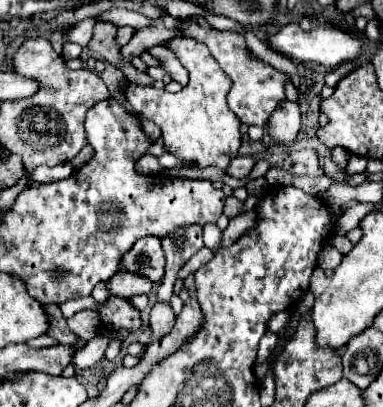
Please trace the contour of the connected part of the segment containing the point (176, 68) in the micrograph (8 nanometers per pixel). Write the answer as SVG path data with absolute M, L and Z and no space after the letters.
M155 46L149 50L153 58L159 60L159 66L171 76L171 80L177 80L179 84L185 84L185 68L181 68L181 62L177 60L177 56L173 54L173 50L169 50L169 46Z

